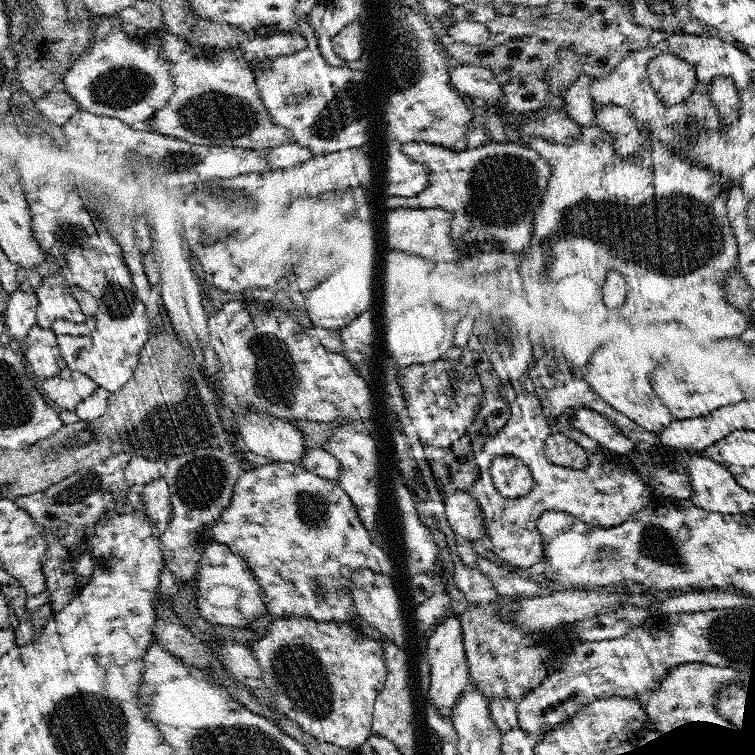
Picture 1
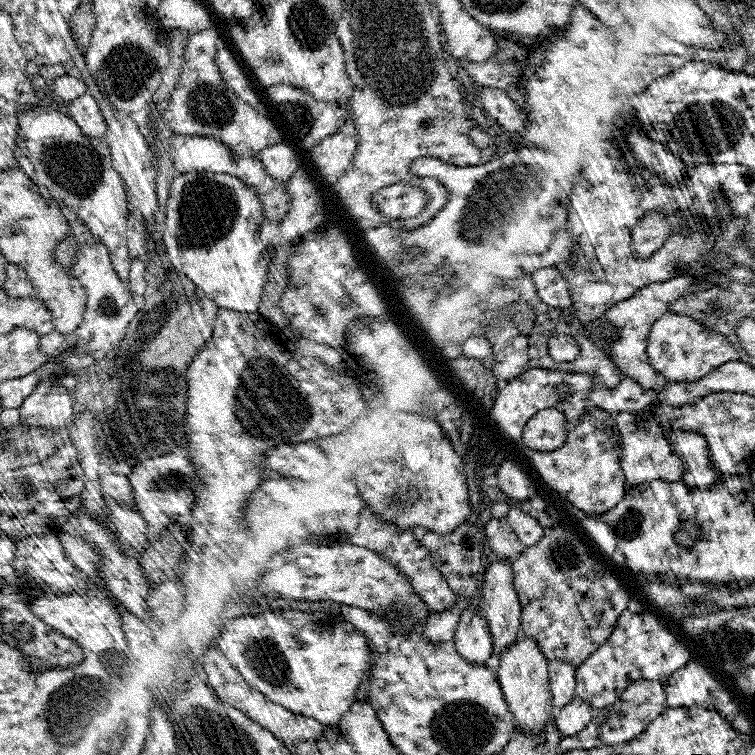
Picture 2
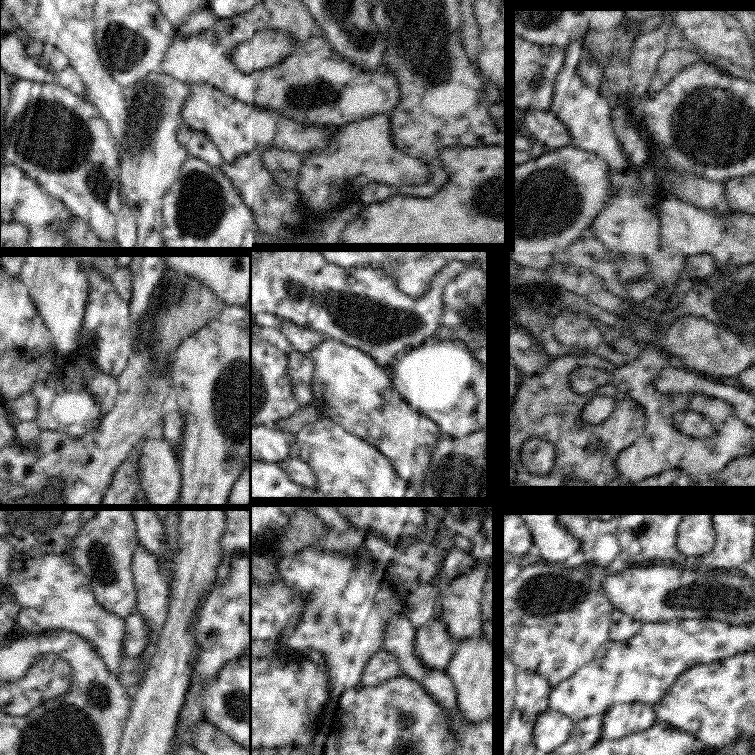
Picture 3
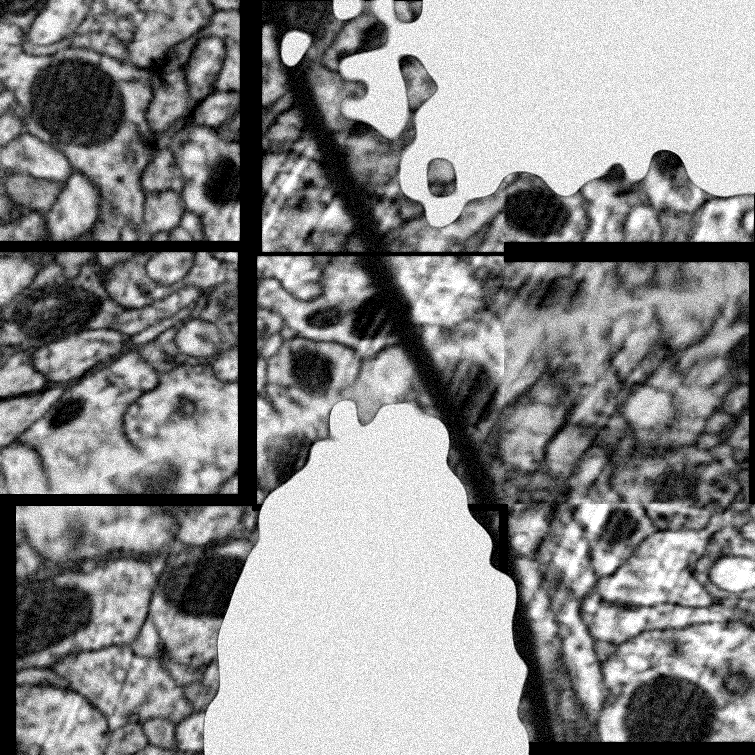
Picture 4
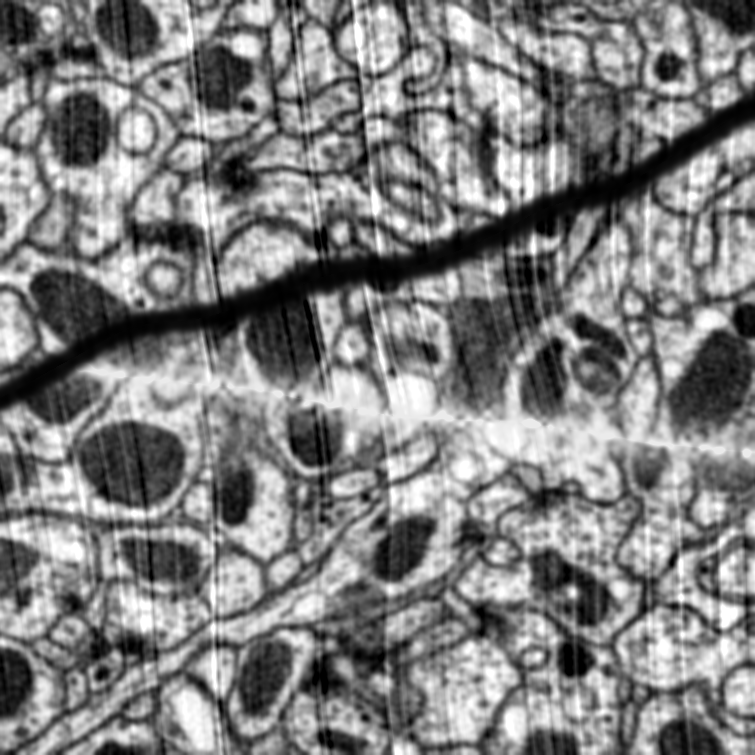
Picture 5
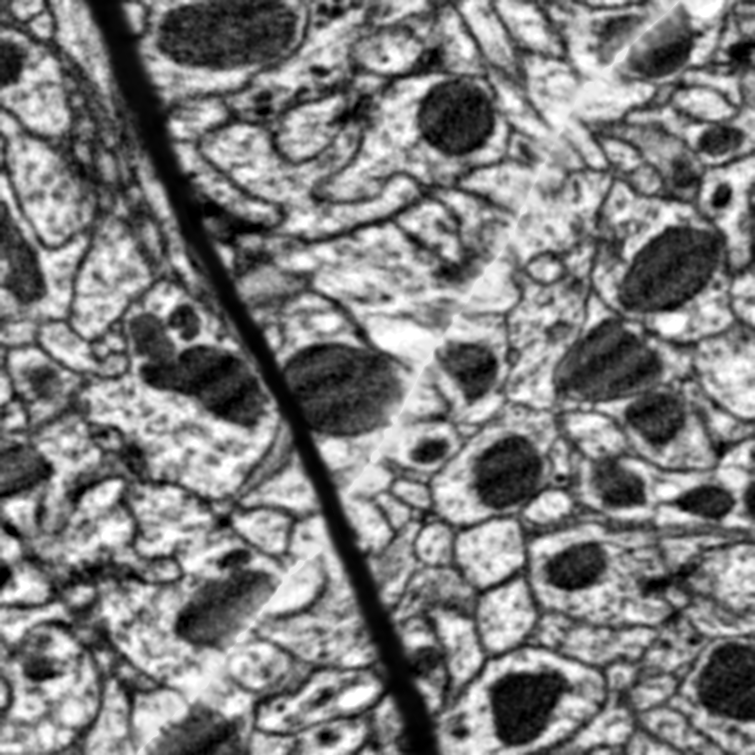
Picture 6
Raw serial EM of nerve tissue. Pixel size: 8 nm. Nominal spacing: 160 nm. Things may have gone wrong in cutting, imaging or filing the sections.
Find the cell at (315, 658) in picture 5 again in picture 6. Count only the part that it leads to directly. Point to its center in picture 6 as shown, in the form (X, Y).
(417, 661)

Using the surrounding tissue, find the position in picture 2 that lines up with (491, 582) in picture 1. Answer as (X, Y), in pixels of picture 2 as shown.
(532, 544)

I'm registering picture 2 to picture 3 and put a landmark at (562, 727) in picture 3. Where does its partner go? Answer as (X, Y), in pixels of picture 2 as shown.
(591, 708)

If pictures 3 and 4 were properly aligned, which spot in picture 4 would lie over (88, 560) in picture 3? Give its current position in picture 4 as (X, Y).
(628, 535)

